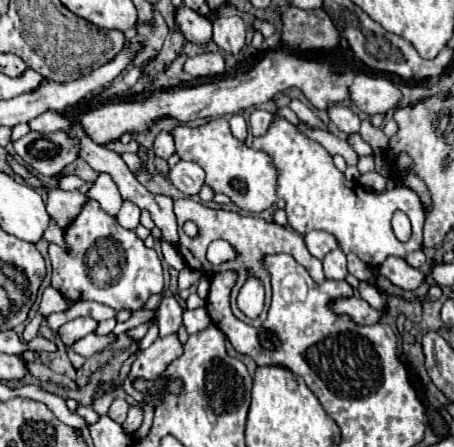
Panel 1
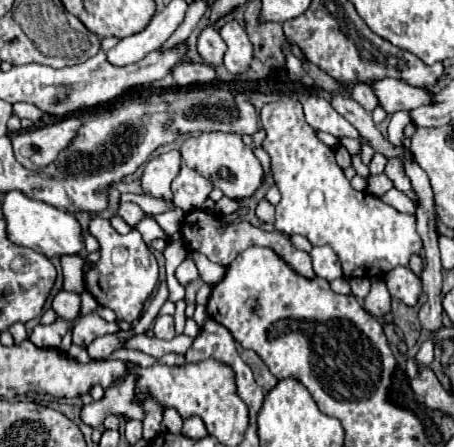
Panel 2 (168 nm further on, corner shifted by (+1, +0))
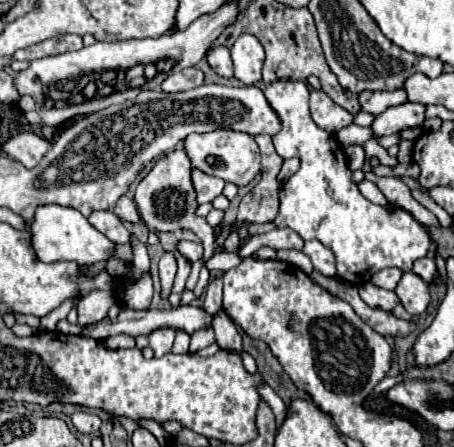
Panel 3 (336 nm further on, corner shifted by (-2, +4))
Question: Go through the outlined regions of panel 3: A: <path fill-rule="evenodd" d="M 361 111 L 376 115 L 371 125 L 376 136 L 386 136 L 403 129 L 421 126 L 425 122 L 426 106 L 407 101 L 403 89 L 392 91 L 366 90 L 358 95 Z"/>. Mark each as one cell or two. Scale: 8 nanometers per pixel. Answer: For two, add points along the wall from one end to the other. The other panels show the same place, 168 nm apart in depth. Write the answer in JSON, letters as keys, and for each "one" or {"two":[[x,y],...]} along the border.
{"A":{"two":[[406,102],[391,105],[376,115]]}}

